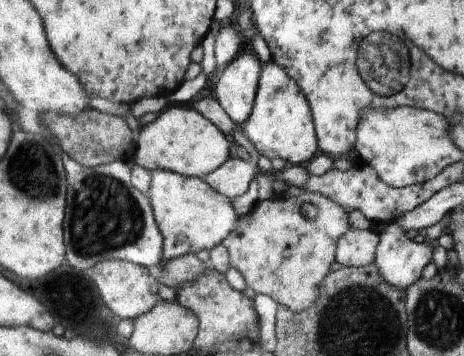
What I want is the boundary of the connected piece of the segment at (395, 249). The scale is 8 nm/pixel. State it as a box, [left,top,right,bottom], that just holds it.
[374,222,433,290]

